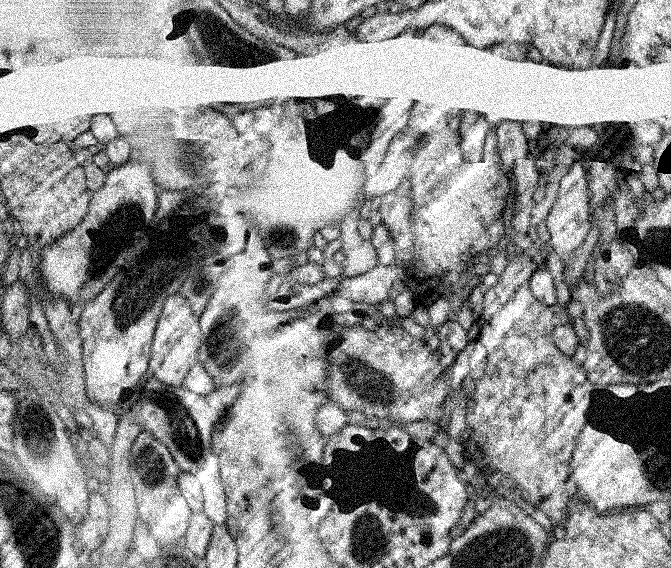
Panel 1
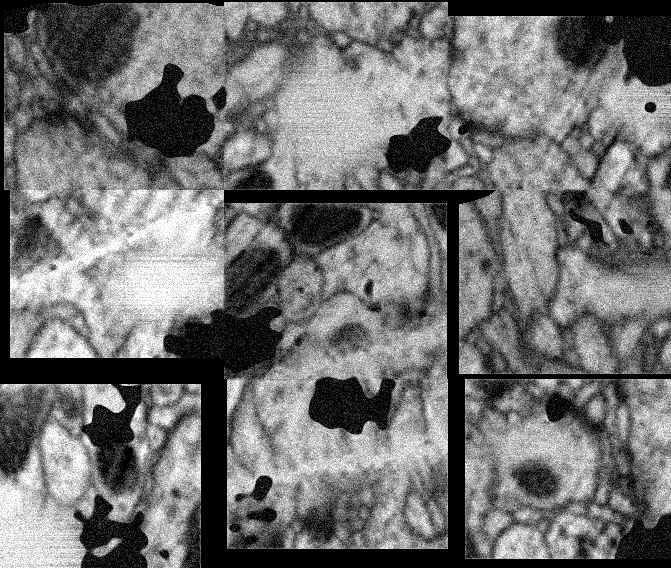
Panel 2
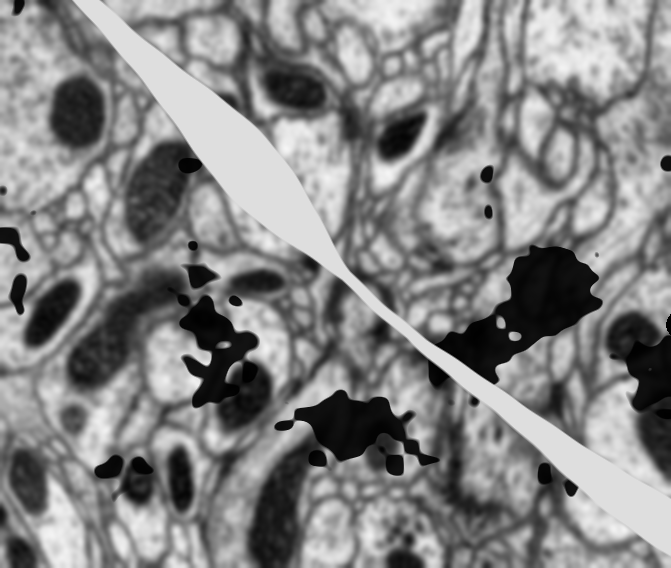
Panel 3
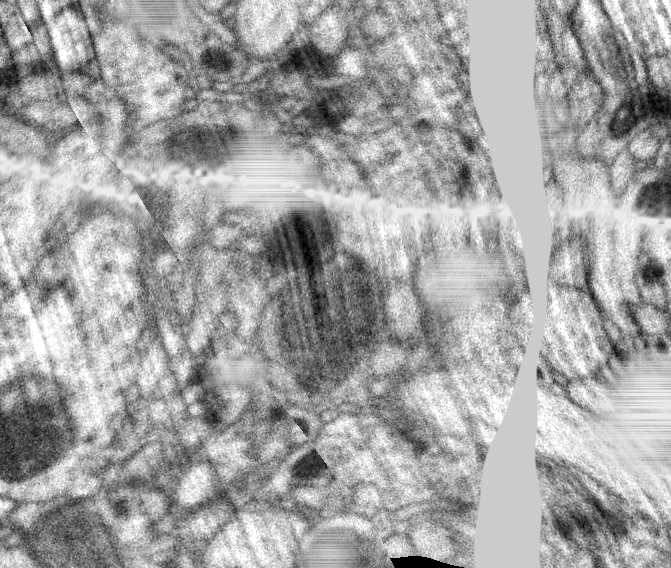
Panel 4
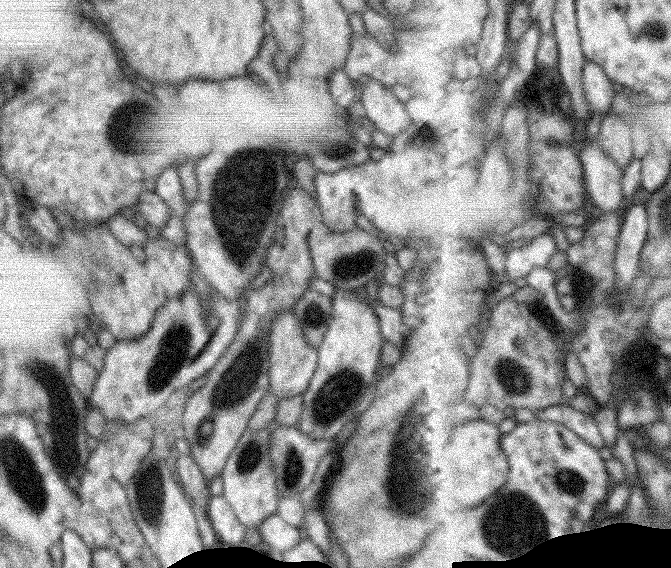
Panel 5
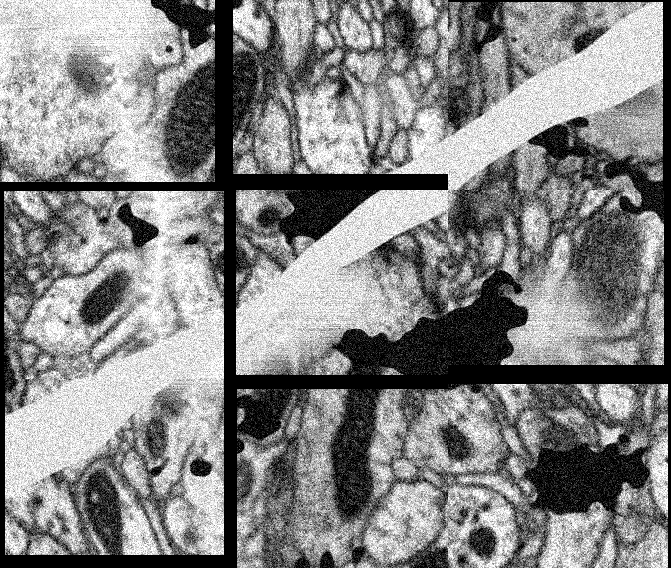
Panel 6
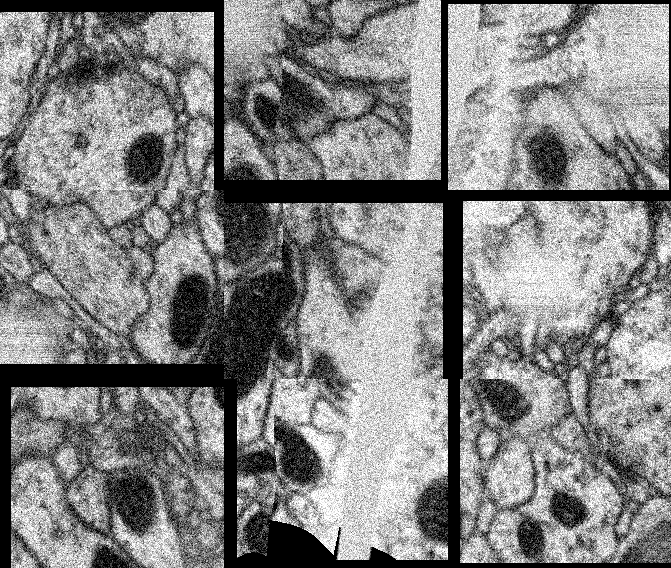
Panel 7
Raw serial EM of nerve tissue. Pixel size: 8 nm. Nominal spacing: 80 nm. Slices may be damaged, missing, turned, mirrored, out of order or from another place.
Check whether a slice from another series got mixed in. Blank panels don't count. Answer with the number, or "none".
4

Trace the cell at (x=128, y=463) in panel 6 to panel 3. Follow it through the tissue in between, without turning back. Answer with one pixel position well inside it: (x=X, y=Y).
(x=82, y=482)

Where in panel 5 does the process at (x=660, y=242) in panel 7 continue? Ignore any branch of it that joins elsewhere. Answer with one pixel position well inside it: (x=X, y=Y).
(x=599, y=92)

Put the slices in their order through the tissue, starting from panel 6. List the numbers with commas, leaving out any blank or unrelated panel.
6, 5, 3, 2, 1, 7

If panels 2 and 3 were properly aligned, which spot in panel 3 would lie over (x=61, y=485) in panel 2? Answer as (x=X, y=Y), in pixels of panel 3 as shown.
(x=168, y=390)

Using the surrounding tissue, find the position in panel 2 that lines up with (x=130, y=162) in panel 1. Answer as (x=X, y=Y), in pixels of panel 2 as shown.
(x=615, y=131)

